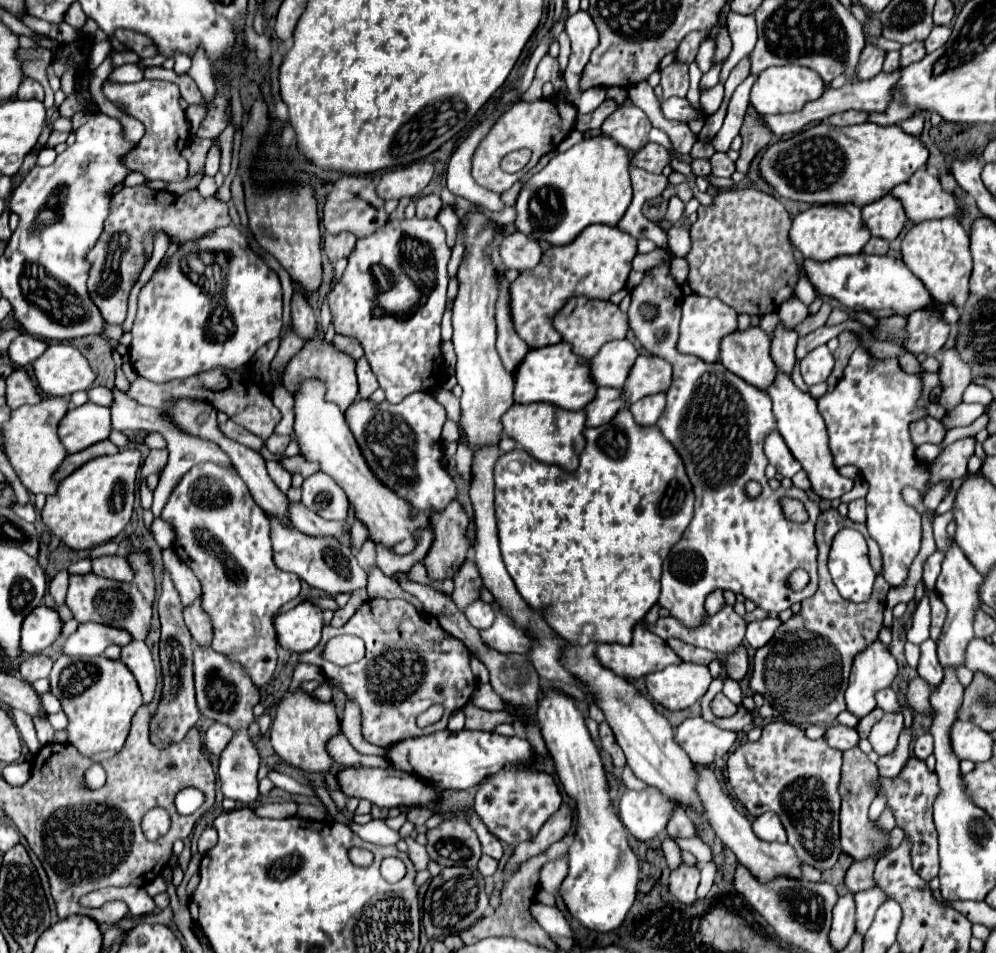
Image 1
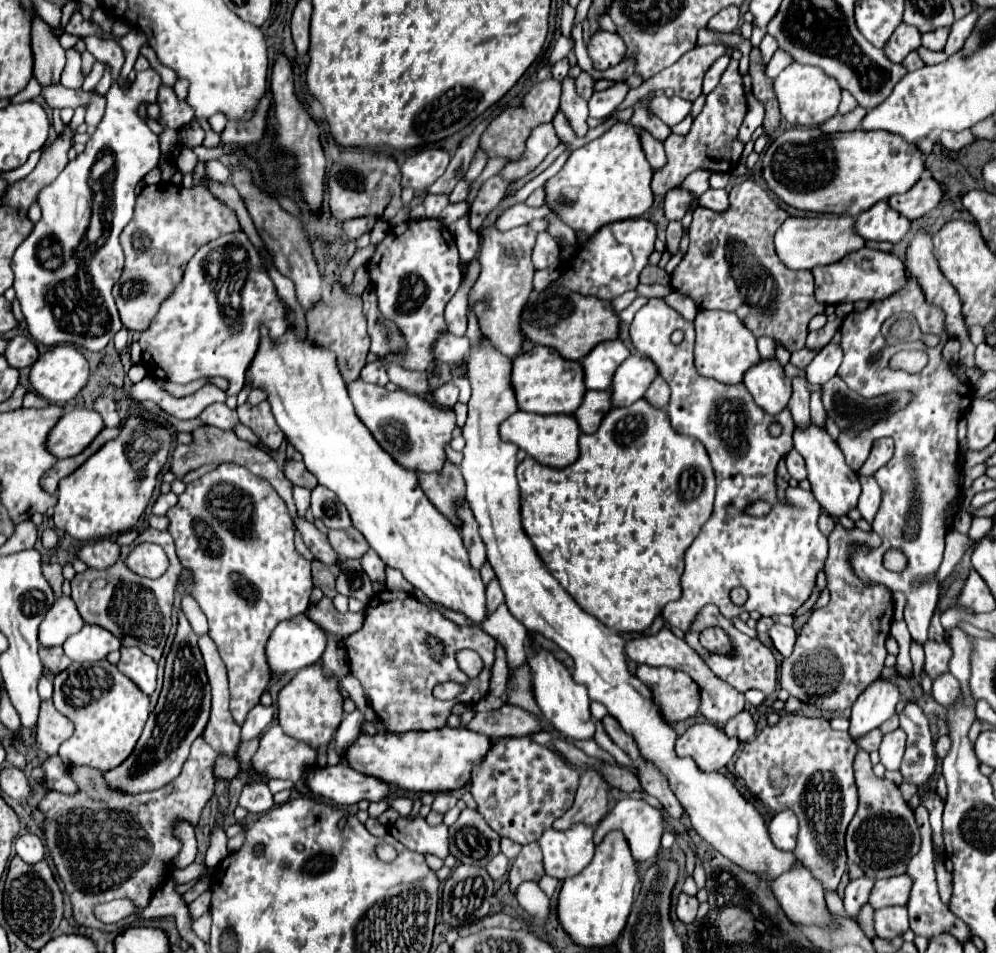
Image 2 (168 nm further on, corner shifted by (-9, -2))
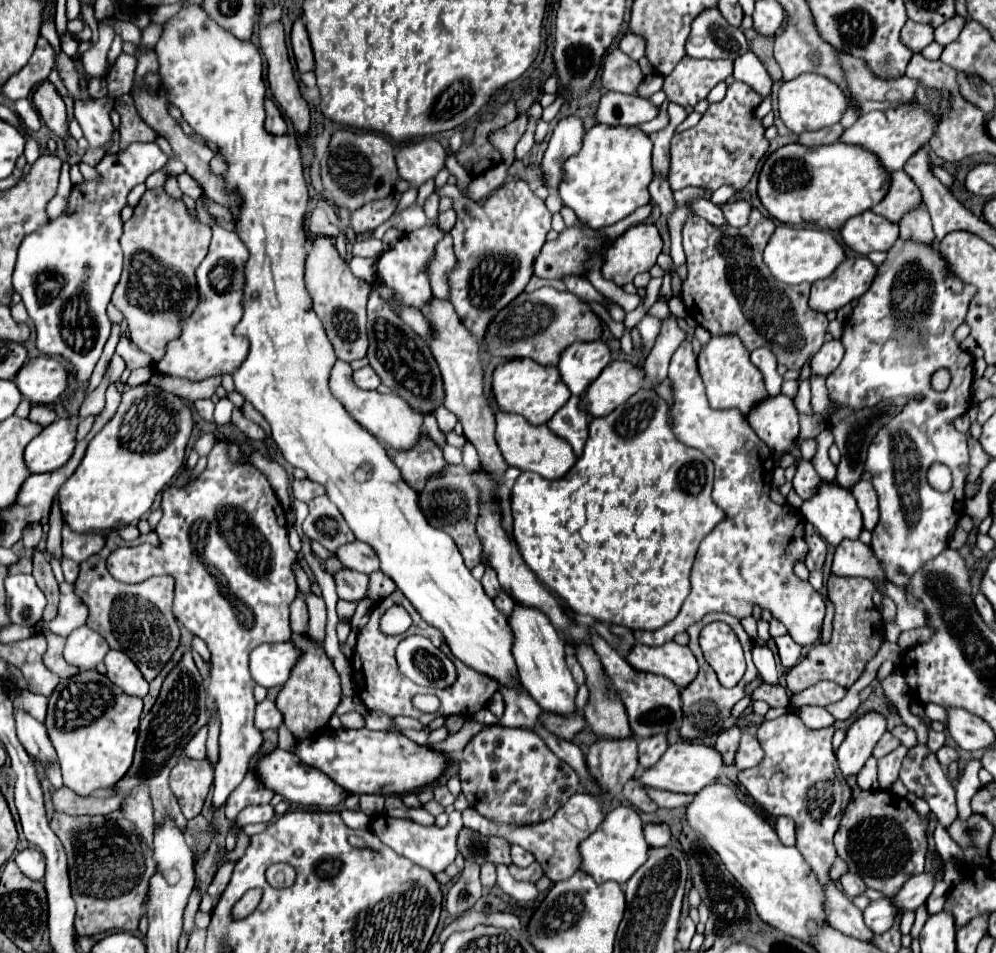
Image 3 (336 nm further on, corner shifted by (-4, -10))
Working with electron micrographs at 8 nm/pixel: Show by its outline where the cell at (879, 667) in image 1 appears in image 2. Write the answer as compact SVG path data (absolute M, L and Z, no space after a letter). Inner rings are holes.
M875 680L873 684L869 684L859 694L851 710L851 726L849 726L851 740L857 742L867 732L879 728L885 720L889 720L895 714L897 702L899 690L891 680L889 682Z

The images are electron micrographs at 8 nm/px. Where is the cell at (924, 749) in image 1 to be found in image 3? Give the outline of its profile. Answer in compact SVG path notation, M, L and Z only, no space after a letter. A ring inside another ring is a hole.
M942 746L942 748L936 752L936 756L938 756L938 762L940 762L942 766L948 766L950 762L958 760L956 750L954 750L954 748L950 748L950 746Z

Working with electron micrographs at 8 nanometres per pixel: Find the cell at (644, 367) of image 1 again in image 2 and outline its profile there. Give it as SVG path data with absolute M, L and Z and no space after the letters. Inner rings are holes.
M631 354L619 364L611 382L611 404L629 406L643 398L649 384L657 376L657 366L643 354Z

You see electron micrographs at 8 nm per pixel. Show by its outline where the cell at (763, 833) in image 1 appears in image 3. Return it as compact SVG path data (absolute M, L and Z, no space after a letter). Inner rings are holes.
M780 816L776 820L776 828L774 830L776 830L776 834L778 834L778 838L780 838L782 844L794 846L794 822L792 822L792 818Z

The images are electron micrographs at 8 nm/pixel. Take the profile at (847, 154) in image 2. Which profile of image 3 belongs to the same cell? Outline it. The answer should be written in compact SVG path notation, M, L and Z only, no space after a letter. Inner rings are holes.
M796 142L768 154L758 176L758 196L770 216L784 224L814 224L824 230L840 230L848 218L880 202L888 194L890 182L892 174L884 174L876 156L860 150L860 146L834 142L808 148Z

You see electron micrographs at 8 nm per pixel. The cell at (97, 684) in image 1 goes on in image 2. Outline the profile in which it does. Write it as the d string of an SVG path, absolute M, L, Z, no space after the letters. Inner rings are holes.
M107 660L93 664L73 662L67 670L55 674L53 704L75 726L71 738L59 748L61 760L71 768L89 766L101 772L113 770L127 760L149 716L149 696L141 694L141 690Z

